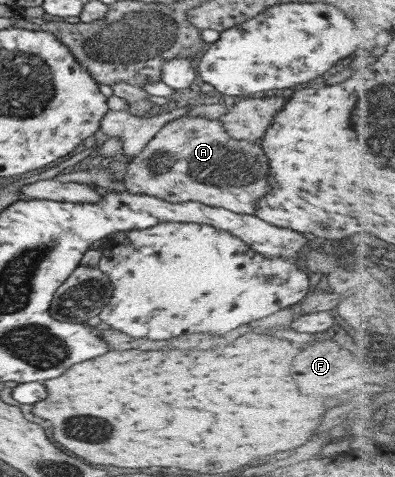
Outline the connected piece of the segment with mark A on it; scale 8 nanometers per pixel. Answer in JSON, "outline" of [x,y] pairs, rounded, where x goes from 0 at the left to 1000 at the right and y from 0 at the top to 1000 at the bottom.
{"outline":[[[463,243],[418,258],[347,327],[324,333],[309,375],[319,400],[337,409],[377,409],[377,375],[387,375],[377,354],[387,363],[443,358],[484,371],[489,379],[565,392],[565,400],[458,400],[448,405],[448,426],[494,421],[590,447],[641,451],[646,421],[681,405],[681,342],[661,308],[625,300],[625,294],[580,287],[552,252]]]}

